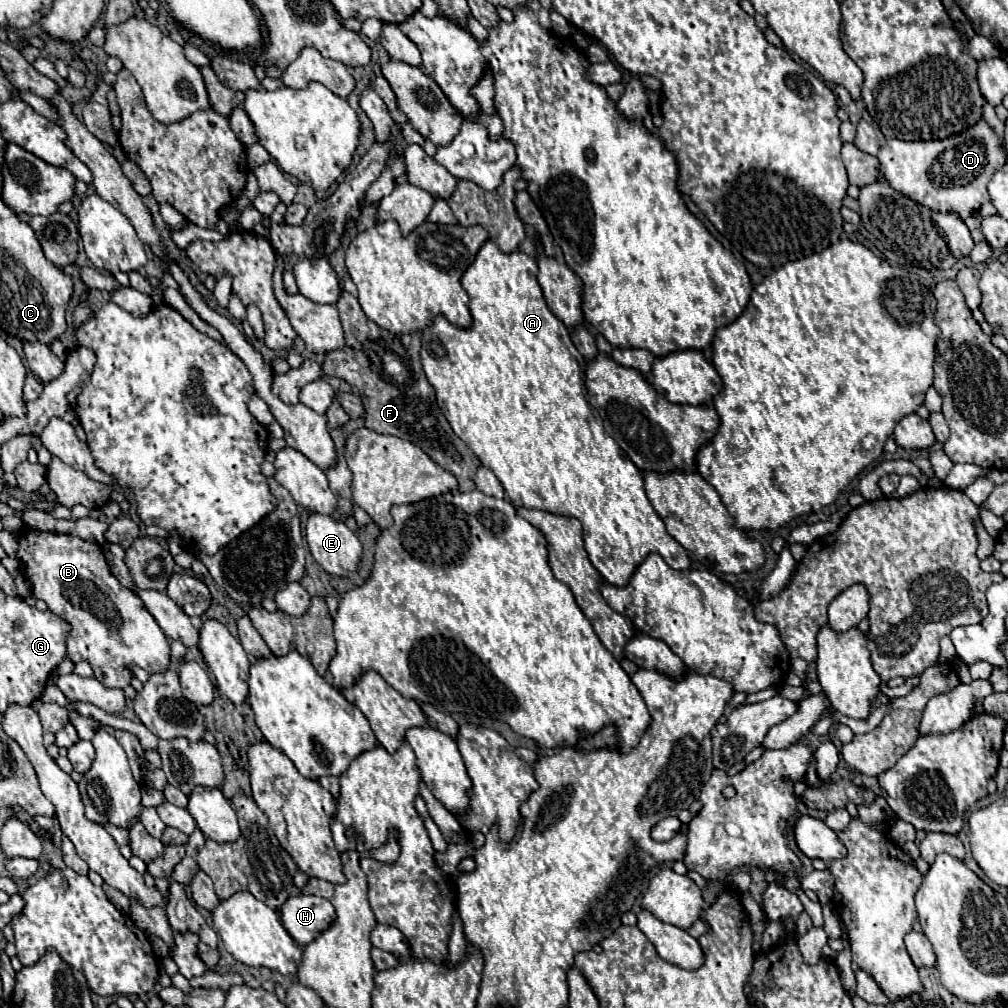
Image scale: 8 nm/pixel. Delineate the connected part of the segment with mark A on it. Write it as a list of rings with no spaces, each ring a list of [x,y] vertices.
[[[489,238],[477,252],[473,264],[465,270],[465,274],[461,276],[461,284],[465,288],[465,292],[469,294],[471,302],[469,302],[469,310],[471,310],[471,326],[469,328],[459,328],[455,324],[451,324],[445,316],[435,316],[433,324],[427,326],[421,332],[421,364],[423,370],[427,374],[427,380],[431,382],[431,386],[435,388],[437,394],[437,404],[441,408],[441,412],[445,414],[445,418],[449,420],[453,432],[477,454],[477,458],[481,460],[481,464],[489,466],[493,470],[493,474],[501,480],[507,498],[515,504],[515,506],[525,506],[525,508],[539,508],[539,510],[547,510],[553,514],[563,514],[563,516],[573,516],[583,524],[583,542],[585,542],[585,550],[589,554],[591,564],[597,568],[597,572],[603,576],[605,582],[613,584],[613,586],[625,586],[627,580],[631,578],[631,574],[635,572],[635,568],[645,560],[647,554],[657,552],[663,556],[663,560],[675,568],[675,570],[687,570],[689,568],[689,558],[687,558],[687,550],[673,538],[667,534],[663,520],[659,518],[659,514],[653,510],[651,502],[645,496],[643,490],[643,476],[639,472],[639,468],[627,458],[623,456],[623,450],[619,448],[619,444],[605,432],[601,418],[597,416],[597,410],[591,408],[589,400],[587,400],[587,390],[583,390],[583,368],[579,362],[579,352],[571,342],[569,330],[565,328],[565,324],[549,310],[541,286],[537,284],[537,260],[533,256],[527,256],[523,252],[511,252],[505,254],[499,250],[499,246]]]

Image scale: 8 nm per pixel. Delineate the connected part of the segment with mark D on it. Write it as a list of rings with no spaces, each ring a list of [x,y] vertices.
[[[981,118],[975,126],[943,140],[905,142],[891,138],[881,146],[877,158],[885,180],[893,188],[927,208],[939,212],[955,210],[965,218],[977,212],[987,200],[987,184],[993,172],[1007,162],[1007,150],[995,130]]]

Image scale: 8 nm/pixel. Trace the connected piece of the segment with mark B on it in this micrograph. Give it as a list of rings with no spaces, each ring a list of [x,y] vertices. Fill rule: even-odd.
[[[29,530],[29,536],[19,536],[15,558],[21,564],[23,576],[31,582],[33,596],[43,600],[55,616],[71,626],[67,632],[67,656],[73,662],[89,660],[93,674],[105,686],[129,686],[131,664],[147,672],[169,668],[169,642],[165,634],[141,600],[111,574],[99,544],[85,542],[73,534]]]

